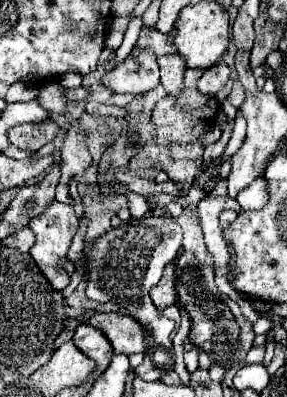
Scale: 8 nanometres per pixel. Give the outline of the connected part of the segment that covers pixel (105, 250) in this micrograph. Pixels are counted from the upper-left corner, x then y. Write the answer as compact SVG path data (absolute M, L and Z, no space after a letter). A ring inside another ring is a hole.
M144 216L132 218L130 222L120 224L118 228L106 232L96 242L90 244L90 250L84 252L84 268L86 268L86 296L94 302L112 302L120 306L120 314L128 314L134 320L140 320L144 328L148 328L148 348L144 352L144 362L134 368L136 376L142 380L160 380L160 376L170 370L172 352L168 346L160 346L154 340L152 326L158 320L160 312L152 304L148 292L152 286L160 282L162 270L170 264L182 246L182 228L170 216ZM162 360L166 364L162 364Z

